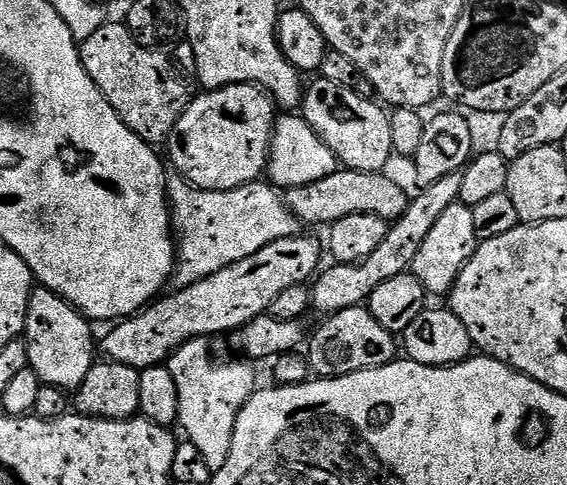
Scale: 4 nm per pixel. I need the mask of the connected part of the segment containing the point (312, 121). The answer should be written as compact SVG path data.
M319 77L314 83L307 85L300 107L301 117L315 130L328 144L328 148L338 158L339 163L345 169L359 170L360 172L382 172L387 169L390 158L394 154L392 144L392 128L390 127L390 114L377 101L369 102L371 99L364 94L357 94L353 89L349 90L340 84L332 84L328 80Z

